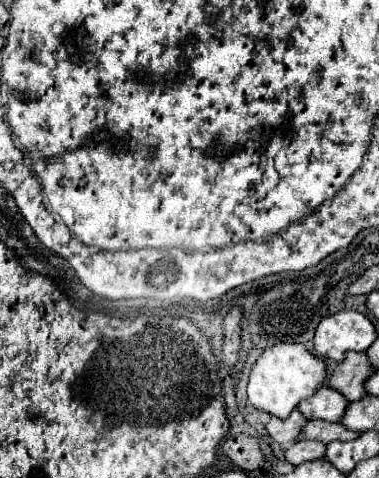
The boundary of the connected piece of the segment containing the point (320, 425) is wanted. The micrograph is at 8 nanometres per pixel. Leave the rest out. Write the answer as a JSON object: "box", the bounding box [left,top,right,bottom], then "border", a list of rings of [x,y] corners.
{"box":[300,420,362,444],"border":[[[310,420],[306,424],[306,428],[302,430],[300,438],[308,438],[308,440],[320,440],[324,444],[330,444],[334,440],[356,440],[362,432],[352,432],[346,426],[342,426],[340,422],[326,422],[326,420]]]}

